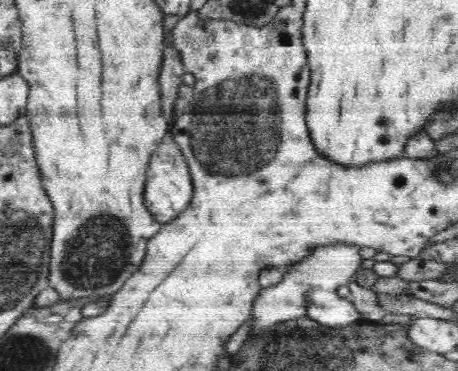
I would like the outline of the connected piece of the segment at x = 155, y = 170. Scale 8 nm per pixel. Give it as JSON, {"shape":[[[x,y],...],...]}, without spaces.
{"shape":[[[172,135],[165,136],[157,154],[153,155],[147,171],[147,184],[145,186],[145,205],[151,217],[161,226],[168,226],[183,216],[193,204],[193,178],[188,169],[181,151],[172,140]]]}

